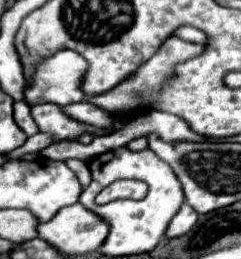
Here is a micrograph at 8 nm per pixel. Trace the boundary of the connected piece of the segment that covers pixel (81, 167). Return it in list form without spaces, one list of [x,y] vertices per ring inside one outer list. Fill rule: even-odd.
[[[66,160],[66,166],[70,166],[76,172],[78,180],[82,182],[82,188],[86,188],[90,184],[90,170],[88,170],[86,162],[82,162],[82,160]]]

